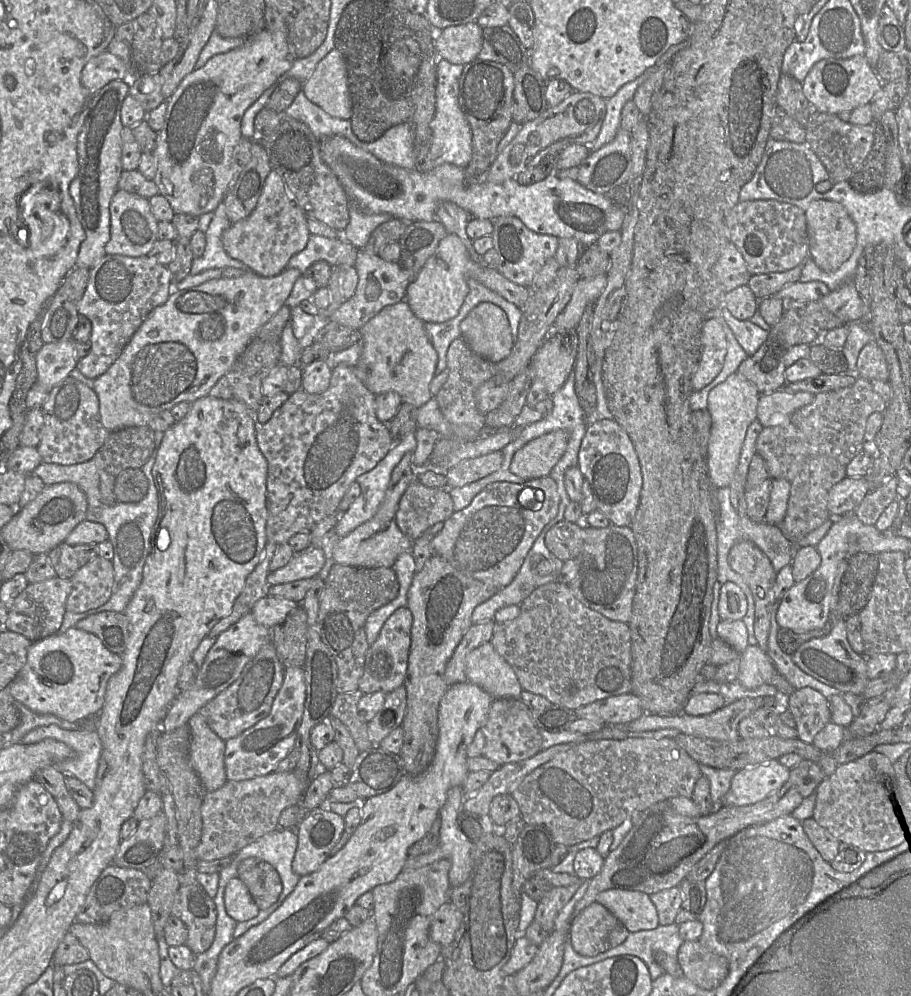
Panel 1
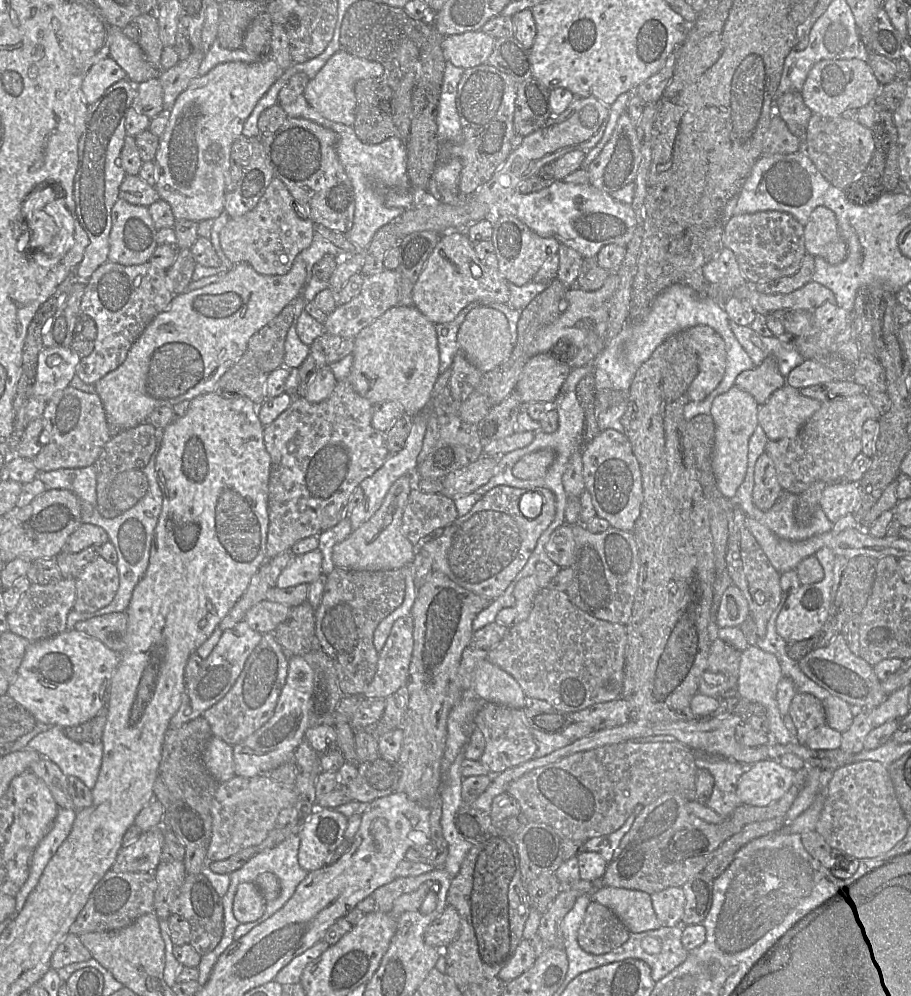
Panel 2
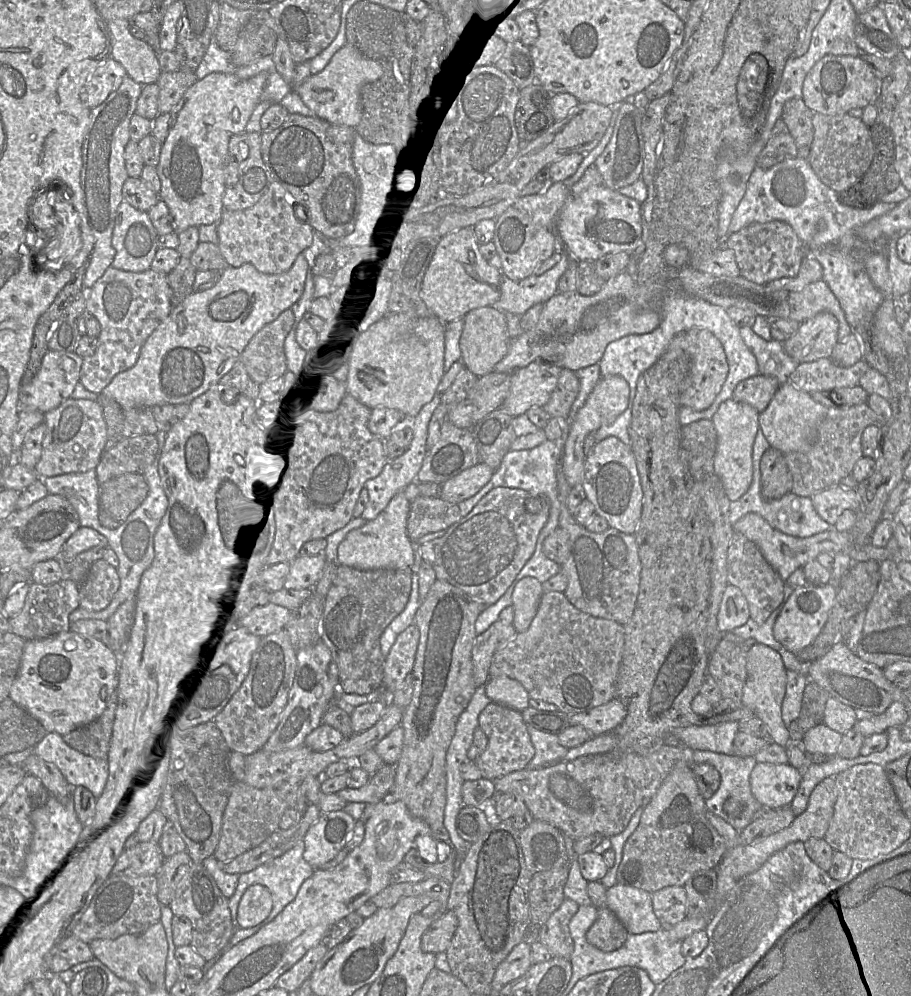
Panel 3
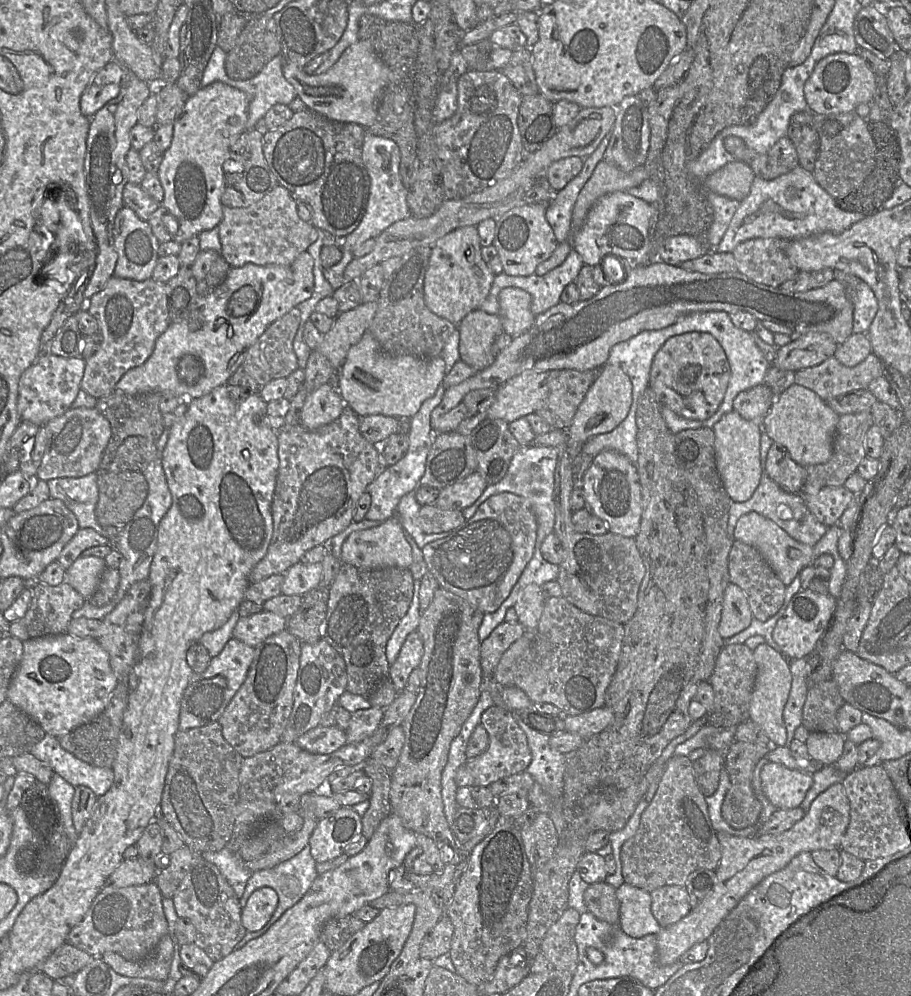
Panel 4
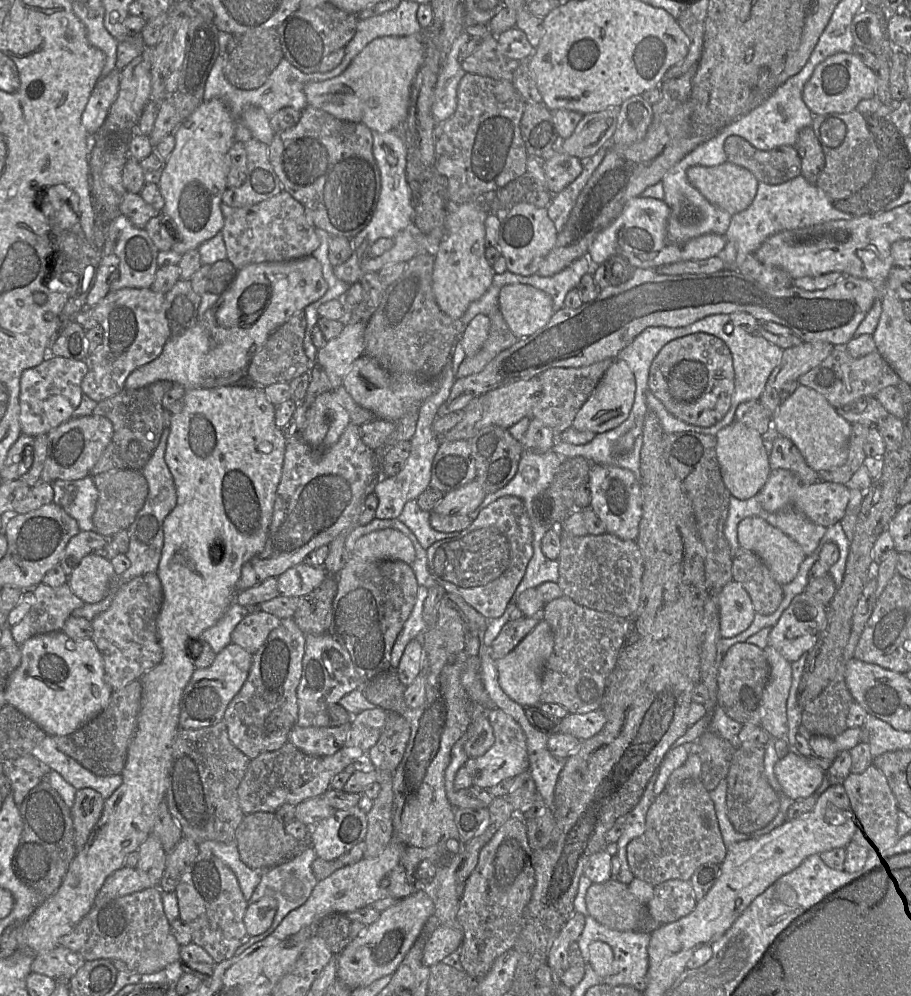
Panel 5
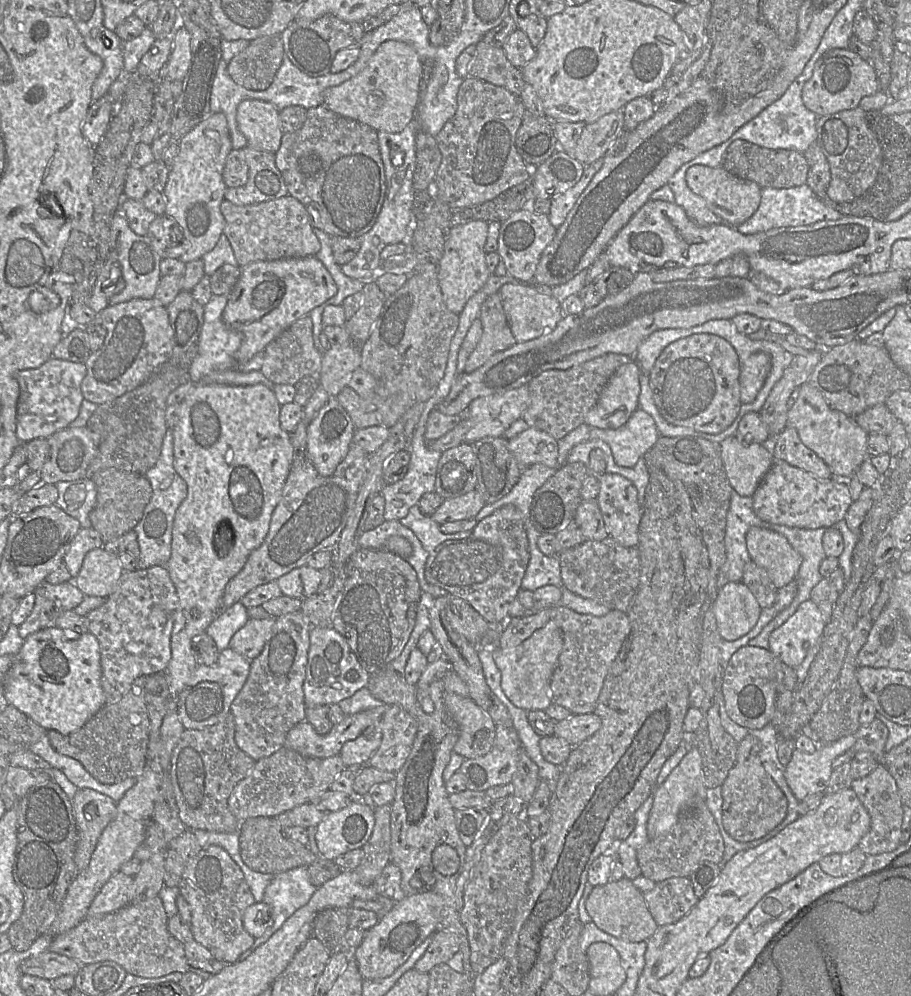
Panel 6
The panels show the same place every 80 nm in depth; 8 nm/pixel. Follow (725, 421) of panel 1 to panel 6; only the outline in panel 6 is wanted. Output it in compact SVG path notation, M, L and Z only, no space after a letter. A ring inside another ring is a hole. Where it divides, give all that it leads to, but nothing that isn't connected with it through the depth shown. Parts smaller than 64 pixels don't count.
M735 435L724 439L720 447L731 487L741 496L752 496L773 464L770 447L743 442Z

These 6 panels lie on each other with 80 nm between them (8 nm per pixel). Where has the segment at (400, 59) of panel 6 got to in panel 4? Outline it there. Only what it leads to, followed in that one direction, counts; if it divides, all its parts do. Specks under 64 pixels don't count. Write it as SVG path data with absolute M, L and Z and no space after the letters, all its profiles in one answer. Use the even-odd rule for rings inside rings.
M366 40L346 48L337 62L322 74L307 74L284 57L282 69L284 77L309 110L333 121L356 123L366 129L376 120L378 102L389 80L389 68Z

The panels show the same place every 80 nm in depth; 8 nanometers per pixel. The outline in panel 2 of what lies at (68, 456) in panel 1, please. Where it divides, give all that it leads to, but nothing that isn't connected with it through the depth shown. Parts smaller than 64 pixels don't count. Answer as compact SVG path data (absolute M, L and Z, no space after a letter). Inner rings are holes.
M72 386L56 392L46 402L42 418L41 450L33 460L39 472L93 465L112 436L99 395Z

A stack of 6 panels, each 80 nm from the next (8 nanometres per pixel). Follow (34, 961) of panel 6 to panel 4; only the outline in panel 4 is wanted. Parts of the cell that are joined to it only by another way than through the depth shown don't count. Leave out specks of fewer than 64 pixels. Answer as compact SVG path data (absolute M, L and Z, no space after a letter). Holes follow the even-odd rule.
M64 943L44 960L38 971L54 980L61 979L68 975L75 975L94 958L87 952Z

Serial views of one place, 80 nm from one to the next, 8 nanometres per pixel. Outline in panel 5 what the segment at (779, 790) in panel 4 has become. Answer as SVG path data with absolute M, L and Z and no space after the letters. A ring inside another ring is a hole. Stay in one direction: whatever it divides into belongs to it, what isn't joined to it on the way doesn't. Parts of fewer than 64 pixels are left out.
M789 751L774 767L782 791L793 801L815 794L824 781L826 772L811 757Z

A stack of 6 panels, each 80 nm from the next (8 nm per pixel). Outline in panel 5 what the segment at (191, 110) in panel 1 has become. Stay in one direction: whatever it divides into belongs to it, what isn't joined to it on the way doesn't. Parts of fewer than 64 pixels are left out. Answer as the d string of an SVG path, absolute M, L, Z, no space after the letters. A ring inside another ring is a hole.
M220 99L204 101L174 132L175 147L167 158L158 187L164 198L163 214L174 221L179 237L172 250L183 255L198 249L221 232L224 216L222 196L227 189L229 151L235 142L234 122Z

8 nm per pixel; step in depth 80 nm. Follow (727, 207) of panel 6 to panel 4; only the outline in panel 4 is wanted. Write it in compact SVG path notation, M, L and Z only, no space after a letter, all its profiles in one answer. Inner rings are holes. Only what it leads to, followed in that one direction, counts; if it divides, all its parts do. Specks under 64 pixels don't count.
M733 161L708 175L701 186L706 193L715 193L743 201L750 193L754 178L752 168L742 161Z

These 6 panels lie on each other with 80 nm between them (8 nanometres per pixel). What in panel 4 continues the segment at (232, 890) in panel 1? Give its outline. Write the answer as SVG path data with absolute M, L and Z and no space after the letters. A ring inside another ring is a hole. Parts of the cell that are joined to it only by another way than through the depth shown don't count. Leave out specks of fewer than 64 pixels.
M269 887L254 891L241 911L241 920L247 931L258 931L270 920L278 904L277 893Z

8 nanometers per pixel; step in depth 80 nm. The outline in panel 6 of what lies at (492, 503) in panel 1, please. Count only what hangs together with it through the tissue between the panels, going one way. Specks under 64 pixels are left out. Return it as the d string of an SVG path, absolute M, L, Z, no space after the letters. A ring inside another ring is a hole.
M506 505L479 521L467 538L444 541L430 552L425 578L466 600L490 625L501 624L509 619L509 607L517 599L529 559L521 513L515 506Z

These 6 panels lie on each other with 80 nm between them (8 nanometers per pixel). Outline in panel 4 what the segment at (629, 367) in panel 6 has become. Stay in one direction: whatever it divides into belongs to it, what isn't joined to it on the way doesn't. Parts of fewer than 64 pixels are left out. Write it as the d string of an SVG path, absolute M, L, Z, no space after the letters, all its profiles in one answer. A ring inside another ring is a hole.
M605 364L597 372L595 382L579 406L571 425L566 430L571 460L581 453L583 444L590 438L611 432L627 417L632 405L632 397L633 385L629 376L620 367Z

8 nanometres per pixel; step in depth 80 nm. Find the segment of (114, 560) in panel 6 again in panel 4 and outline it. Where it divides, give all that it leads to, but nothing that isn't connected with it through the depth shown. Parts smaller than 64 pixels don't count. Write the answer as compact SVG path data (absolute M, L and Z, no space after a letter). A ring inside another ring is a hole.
M79 557L66 571L66 581L88 600L96 591L102 573L107 568L103 558Z

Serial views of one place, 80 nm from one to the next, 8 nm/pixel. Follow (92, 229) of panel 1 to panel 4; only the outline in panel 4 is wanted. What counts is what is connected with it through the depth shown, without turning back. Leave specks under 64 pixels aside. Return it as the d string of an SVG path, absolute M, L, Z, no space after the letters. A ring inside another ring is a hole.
M125 69L119 94L107 102L91 118L86 141L84 174L86 193L90 207L90 220L97 242L96 264L85 289L89 300L101 291L114 276L118 253L114 246L113 229L115 217L123 205L123 189L129 182L126 155L131 149L130 130L138 123L138 111L143 102L155 90L156 84L139 79L132 71Z

